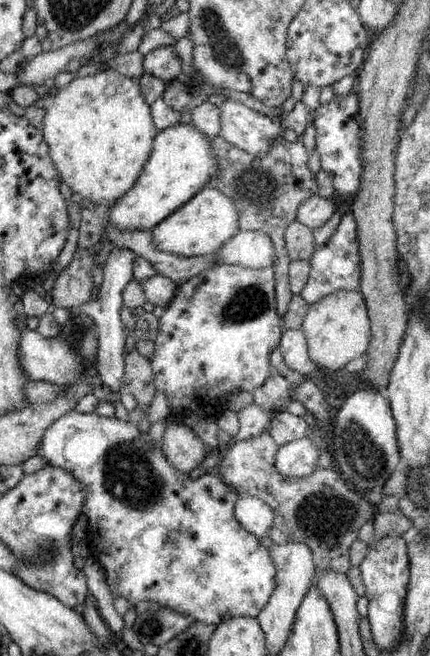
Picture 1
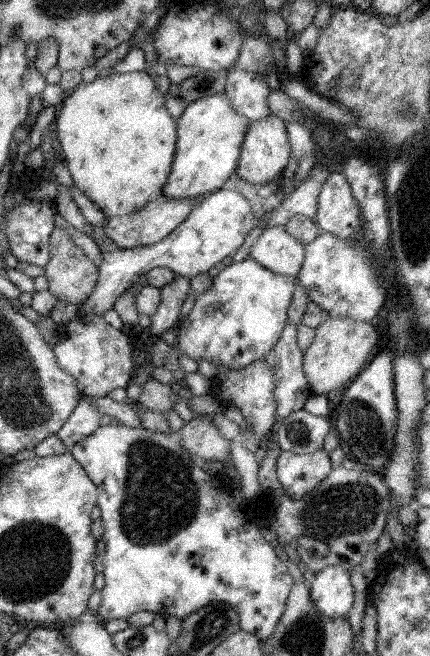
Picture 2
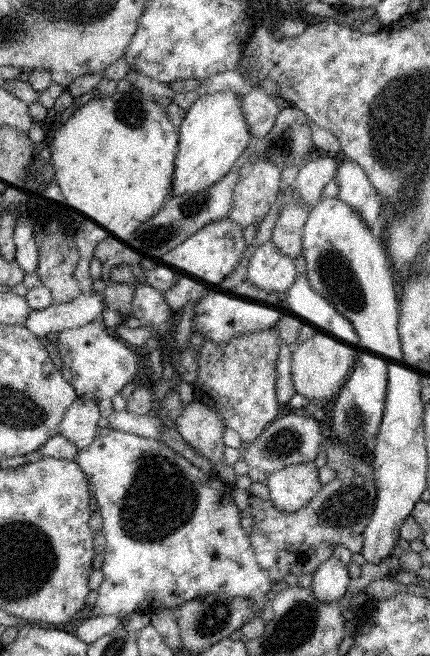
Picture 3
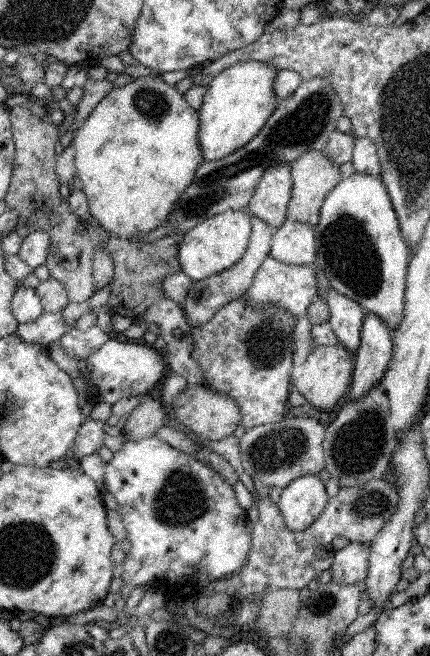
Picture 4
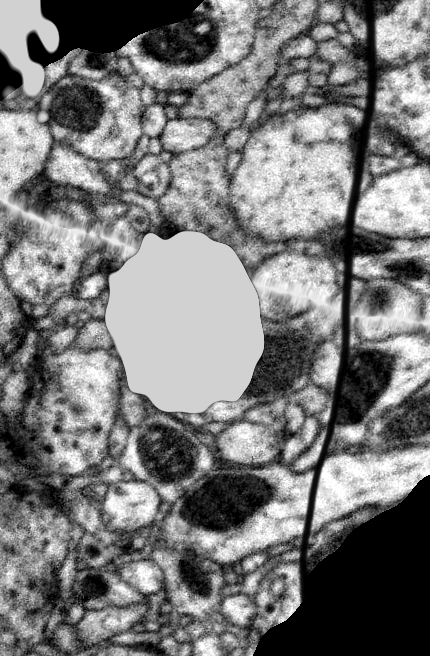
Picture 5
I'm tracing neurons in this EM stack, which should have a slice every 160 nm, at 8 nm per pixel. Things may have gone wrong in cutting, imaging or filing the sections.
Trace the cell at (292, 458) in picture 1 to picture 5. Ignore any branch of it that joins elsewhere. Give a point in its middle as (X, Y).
(129, 505)

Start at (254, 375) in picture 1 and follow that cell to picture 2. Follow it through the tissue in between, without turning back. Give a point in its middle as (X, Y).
(237, 322)

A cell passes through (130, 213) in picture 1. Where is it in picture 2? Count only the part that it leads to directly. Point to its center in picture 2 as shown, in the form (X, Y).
(209, 135)

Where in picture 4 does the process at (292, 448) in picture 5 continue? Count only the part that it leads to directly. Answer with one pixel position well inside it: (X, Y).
(345, 318)

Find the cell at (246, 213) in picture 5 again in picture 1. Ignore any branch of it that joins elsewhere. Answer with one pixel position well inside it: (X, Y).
(99, 133)

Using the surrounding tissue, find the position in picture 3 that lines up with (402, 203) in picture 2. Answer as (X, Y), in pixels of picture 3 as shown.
(388, 222)

